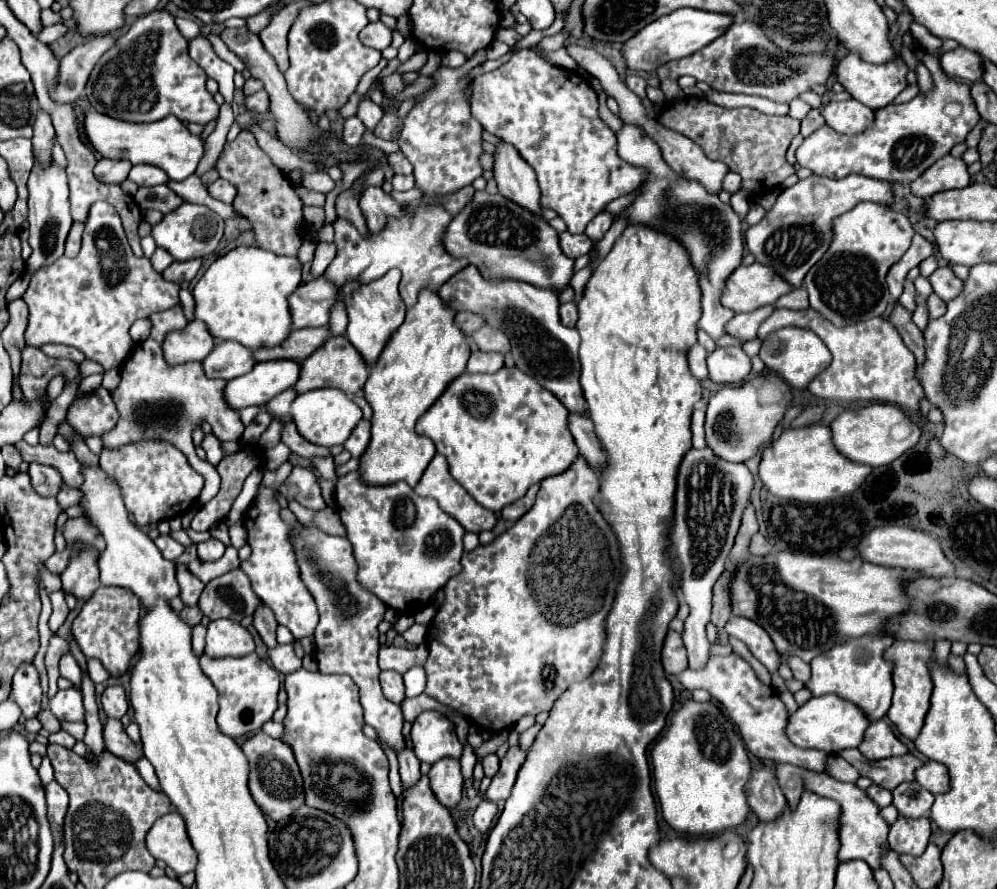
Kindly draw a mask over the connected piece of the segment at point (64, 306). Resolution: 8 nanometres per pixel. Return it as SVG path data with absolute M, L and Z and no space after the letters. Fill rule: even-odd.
M97 201L89 217L85 221L83 247L75 259L67 259L65 255L57 259L53 265L31 273L29 289L23 299L29 305L29 321L25 329L25 343L31 347L41 347L45 343L61 343L71 345L85 353L87 359L101 363L105 369L119 369L127 359L127 337L129 327L137 319L146 318L151 313L159 313L163 309L171 309L179 303L179 285L169 283L151 267L149 259L137 259L127 243L125 231L121 227L121 219L115 213L115 207L107 201Z

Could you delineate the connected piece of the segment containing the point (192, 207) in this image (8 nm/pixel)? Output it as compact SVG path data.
M185 201L175 211L167 213L163 221L153 225L151 235L157 247L163 247L165 251L169 251L175 261L189 261L189 259L213 253L223 237L223 229L225 229L223 219L217 213L213 213L209 207Z

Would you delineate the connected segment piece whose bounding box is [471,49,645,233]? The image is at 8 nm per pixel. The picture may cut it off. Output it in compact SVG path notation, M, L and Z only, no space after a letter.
M531 49L517 51L505 65L473 81L471 111L485 131L511 143L535 169L541 187L541 205L557 211L571 233L583 233L587 223L601 213L609 201L631 193L631 189L637 189L645 179L643 169L635 169L617 155L615 133L599 119L597 95L587 79L553 65Z

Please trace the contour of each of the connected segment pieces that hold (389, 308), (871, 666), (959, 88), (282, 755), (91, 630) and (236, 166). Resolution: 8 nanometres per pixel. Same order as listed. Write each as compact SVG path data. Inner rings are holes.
M389 269L383 277L367 285L359 281L347 281L347 285L343 285L343 303L349 315L349 325L345 335L355 345L355 349L363 353L363 359L367 363L377 361L389 337L405 319L405 303L399 295L399 281L401 281L399 269Z
M859 637L855 641L847 641L845 645L833 647L829 653L821 653L811 661L811 679L805 687L815 697L833 693L841 699L853 701L869 721L881 719L891 707L893 695L891 663L883 657L883 649L887 649L891 643L891 637Z
M925 53L923 63L933 75L933 91L927 95L917 95L903 105L887 105L877 109L875 125L871 125L867 133L859 133L855 137L839 135L829 125L815 129L797 149L797 163L811 169L815 175L829 179L859 173L891 183L911 183L937 159L947 155L953 145L963 143L967 133L981 119L971 99L971 91L967 85L947 79L937 57Z
M259 731L253 737L249 737L241 745L241 749L243 749L243 753L245 753L245 757L249 759L249 765L251 765L251 775L249 775L251 795L265 815L279 821L279 819L291 815L297 807L303 805L303 799L305 799L303 779L301 779L297 761L293 757L293 751L291 751L289 745L285 745L283 741L273 739L267 733Z
M101 585L73 619L73 635L87 659L101 659L111 677L121 677L129 671L131 661L139 651L139 629L135 629L135 625L139 625L139 617L141 603L129 589Z
M241 131L235 141L225 143L225 149L215 167L221 179L227 179L237 187L239 193L233 201L233 207L253 225L259 247L269 249L277 255L295 257L303 239L303 233L297 229L297 221L303 217L301 213L303 203L297 197L291 181L271 163L267 153L257 145L257 139L251 133ZM275 205L281 205L283 209L281 217L273 217L271 209Z

